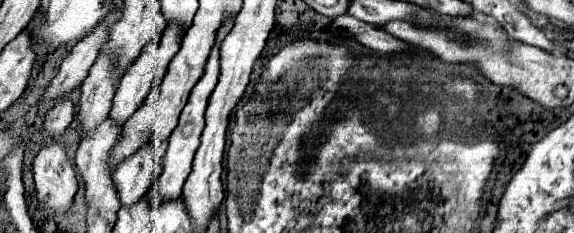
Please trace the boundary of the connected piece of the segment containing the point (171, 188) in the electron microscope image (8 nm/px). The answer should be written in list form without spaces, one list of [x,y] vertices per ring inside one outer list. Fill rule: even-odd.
[[[233,20],[225,22],[225,26],[217,32],[217,44],[215,48],[211,50],[211,56],[207,60],[207,66],[205,66],[205,74],[201,76],[201,80],[197,82],[197,86],[193,88],[191,96],[189,96],[189,102],[185,106],[185,110],[181,112],[181,118],[179,118],[179,126],[177,130],[171,134],[169,138],[169,146],[167,146],[167,152],[165,152],[165,158],[161,160],[161,170],[159,174],[155,176],[153,180],[153,188],[149,190],[147,198],[149,198],[149,204],[151,204],[151,210],[155,210],[161,202],[165,200],[173,200],[173,198],[179,198],[181,196],[181,188],[183,188],[183,182],[185,178],[189,176],[191,172],[191,162],[193,162],[193,156],[195,156],[195,150],[197,150],[197,144],[199,144],[199,138],[201,138],[201,132],[203,132],[203,126],[205,126],[205,108],[207,108],[207,100],[217,84],[217,78],[219,78],[219,46],[225,38],[225,34],[231,30],[233,26]]]

